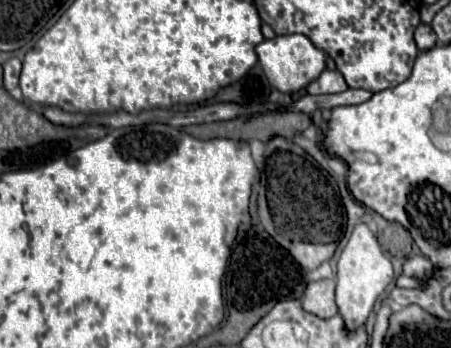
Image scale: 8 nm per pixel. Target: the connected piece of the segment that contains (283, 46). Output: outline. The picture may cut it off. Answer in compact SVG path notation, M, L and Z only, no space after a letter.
M286 34L264 40L256 46L256 54L268 82L284 94L294 94L306 88L312 80L316 80L316 76L320 76L320 72L326 70L326 54L318 46L314 46L304 34Z

